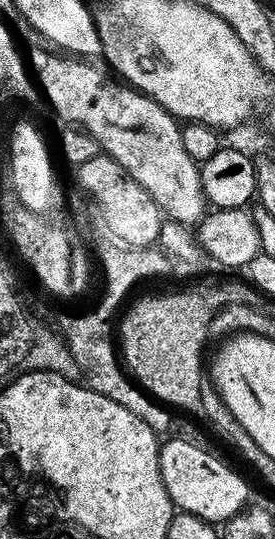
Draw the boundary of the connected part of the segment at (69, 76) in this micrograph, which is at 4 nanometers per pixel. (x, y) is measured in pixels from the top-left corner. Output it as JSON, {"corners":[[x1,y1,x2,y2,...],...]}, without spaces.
{"corners":[[54,50,51,51,35,51,31,57,29,55,29,71,38,90,40,87,44,97,51,102,52,109,61,118,68,119,68,124,82,129,94,138,105,154,117,161,117,165,121,165,121,169,127,173,127,178,141,185,141,189,145,189,145,193,153,197,153,201,159,210,165,213,167,219,175,219,184,225,198,224,208,214,209,204,203,192,203,181,199,176,200,164,195,163,193,157,189,157,181,141,181,127,175,116,169,114,161,104,153,101,149,95,144,95,142,91,136,91,134,87,118,78,110,79,102,66,94,67,91,64,94,62,64,57]]}

